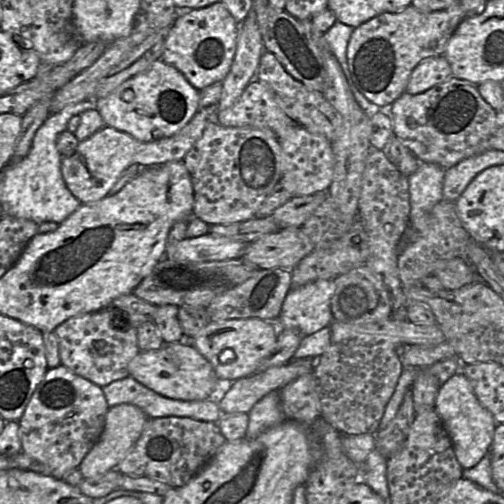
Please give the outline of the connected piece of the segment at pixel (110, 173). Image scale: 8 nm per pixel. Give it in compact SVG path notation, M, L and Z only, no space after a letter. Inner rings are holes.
M201 108L191 120L177 133L170 137L141 142L129 134L108 125L80 141L75 152L61 159L61 174L69 191L81 204L101 200L119 179L123 171L132 164L153 166L170 161L181 161L195 142L201 137L206 124L212 117L207 116Z

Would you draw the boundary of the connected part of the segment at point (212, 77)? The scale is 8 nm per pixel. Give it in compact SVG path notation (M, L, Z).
M221 1L187 13L179 12L165 41L161 59L166 64L176 68L194 88L201 91L226 78L236 53L238 28L239 24Z

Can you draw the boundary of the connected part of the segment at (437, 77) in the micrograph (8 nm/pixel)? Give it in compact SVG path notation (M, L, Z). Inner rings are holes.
M444 55L420 62L412 71L405 92L415 95L447 80L452 76L450 64Z

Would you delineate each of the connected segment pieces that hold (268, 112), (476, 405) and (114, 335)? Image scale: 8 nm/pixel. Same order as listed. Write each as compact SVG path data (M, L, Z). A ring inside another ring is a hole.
M253 79L229 108L217 111L217 122L225 127L267 127L277 136L286 137L296 125L279 106L271 89Z
M456 373L443 383L435 398L435 410L452 441L456 459L463 469L474 467L490 450L497 426L492 414L476 398L469 380Z
M113 307L84 313L68 318L53 330L59 342L60 362L76 375L104 387L113 381L129 376L128 364L140 351L137 327L128 326L124 318Z

